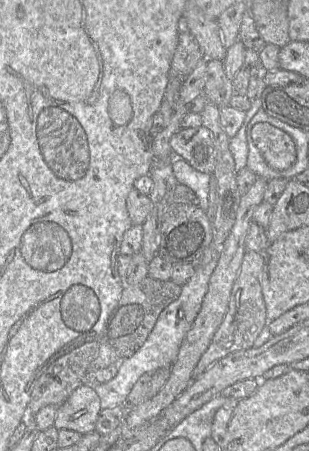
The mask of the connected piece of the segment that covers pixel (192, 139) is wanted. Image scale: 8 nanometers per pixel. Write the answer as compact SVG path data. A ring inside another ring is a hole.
M204 126L179 129L169 141L173 156L180 156L194 169L212 174L215 149L211 132Z

